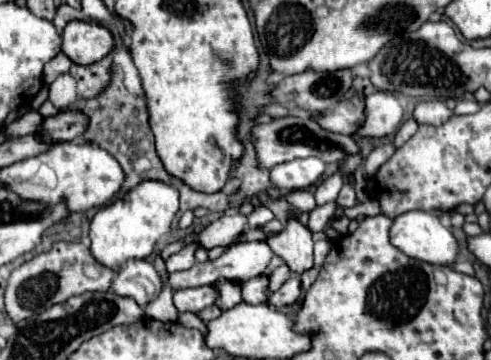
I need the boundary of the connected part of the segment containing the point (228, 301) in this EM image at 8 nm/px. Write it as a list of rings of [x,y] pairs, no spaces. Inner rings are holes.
[[[220,279],[220,281],[216,281],[214,285],[216,285],[218,291],[220,291],[220,299],[216,301],[216,305],[218,305],[222,311],[232,309],[234,305],[238,305],[238,303],[242,301],[242,297],[240,297],[240,287],[232,285],[230,281]]]

